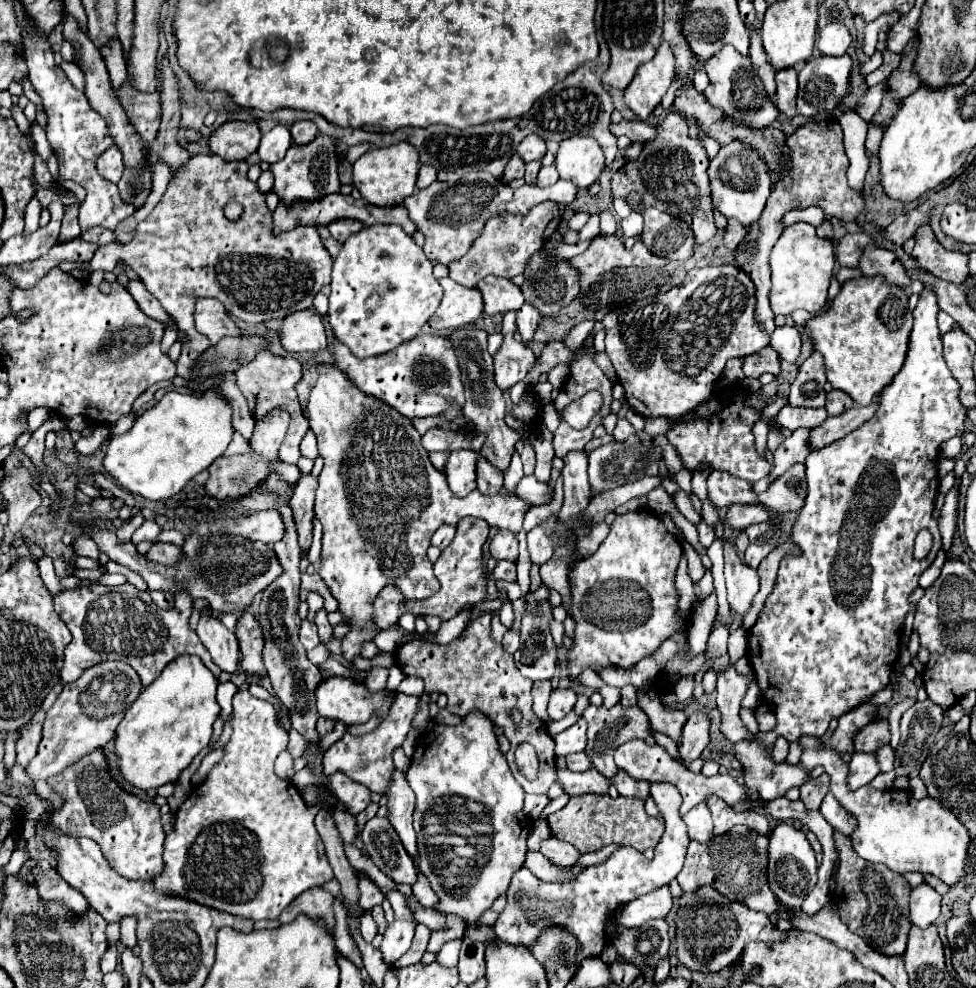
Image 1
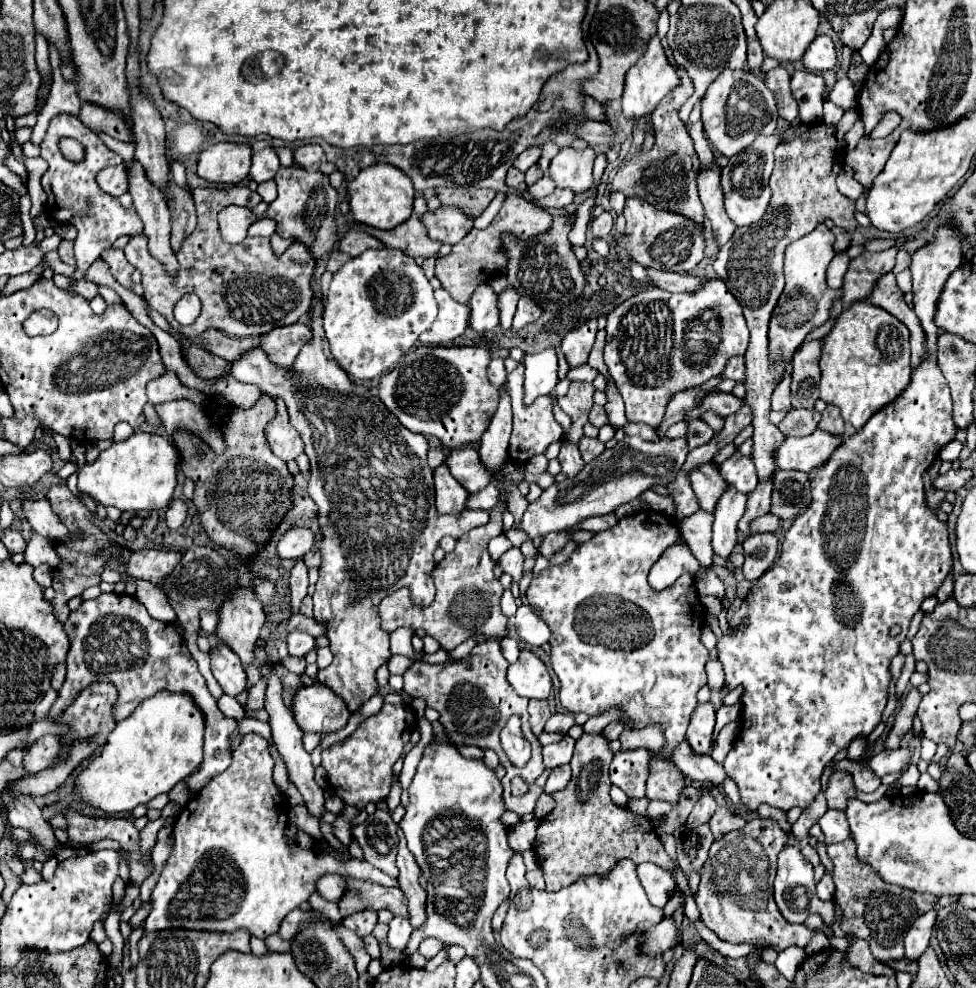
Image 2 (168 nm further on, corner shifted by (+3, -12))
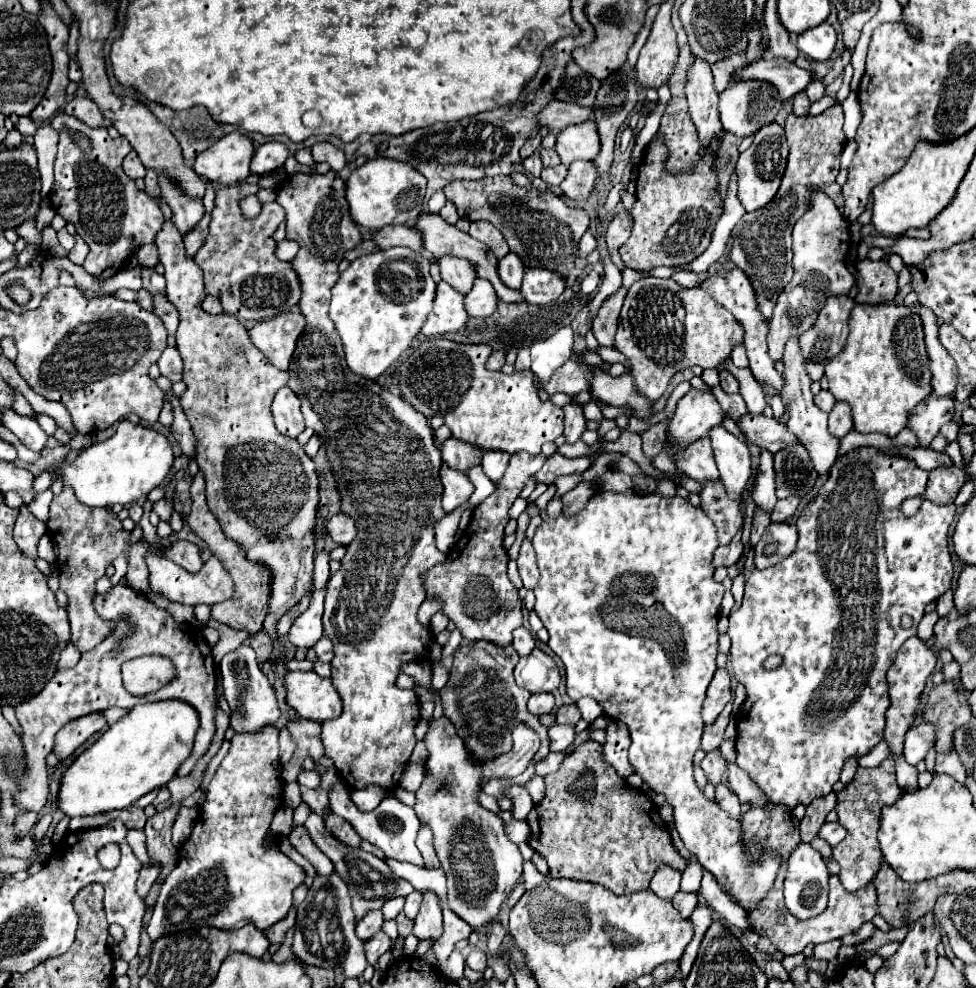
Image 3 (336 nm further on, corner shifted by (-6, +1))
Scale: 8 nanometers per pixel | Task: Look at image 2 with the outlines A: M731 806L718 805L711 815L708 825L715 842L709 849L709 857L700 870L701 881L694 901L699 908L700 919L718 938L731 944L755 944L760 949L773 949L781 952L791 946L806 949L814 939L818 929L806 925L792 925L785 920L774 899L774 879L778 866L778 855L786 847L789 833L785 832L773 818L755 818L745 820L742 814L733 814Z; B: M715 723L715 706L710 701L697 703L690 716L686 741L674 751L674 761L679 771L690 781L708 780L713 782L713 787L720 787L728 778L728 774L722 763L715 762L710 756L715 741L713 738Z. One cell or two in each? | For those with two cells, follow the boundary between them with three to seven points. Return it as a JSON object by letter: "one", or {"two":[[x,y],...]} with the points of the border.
{"A":{"two":[[747,821],[741,827],[725,833],[715,841]]},"B":{"two":[[686,741],[694,751],[709,753]]}}

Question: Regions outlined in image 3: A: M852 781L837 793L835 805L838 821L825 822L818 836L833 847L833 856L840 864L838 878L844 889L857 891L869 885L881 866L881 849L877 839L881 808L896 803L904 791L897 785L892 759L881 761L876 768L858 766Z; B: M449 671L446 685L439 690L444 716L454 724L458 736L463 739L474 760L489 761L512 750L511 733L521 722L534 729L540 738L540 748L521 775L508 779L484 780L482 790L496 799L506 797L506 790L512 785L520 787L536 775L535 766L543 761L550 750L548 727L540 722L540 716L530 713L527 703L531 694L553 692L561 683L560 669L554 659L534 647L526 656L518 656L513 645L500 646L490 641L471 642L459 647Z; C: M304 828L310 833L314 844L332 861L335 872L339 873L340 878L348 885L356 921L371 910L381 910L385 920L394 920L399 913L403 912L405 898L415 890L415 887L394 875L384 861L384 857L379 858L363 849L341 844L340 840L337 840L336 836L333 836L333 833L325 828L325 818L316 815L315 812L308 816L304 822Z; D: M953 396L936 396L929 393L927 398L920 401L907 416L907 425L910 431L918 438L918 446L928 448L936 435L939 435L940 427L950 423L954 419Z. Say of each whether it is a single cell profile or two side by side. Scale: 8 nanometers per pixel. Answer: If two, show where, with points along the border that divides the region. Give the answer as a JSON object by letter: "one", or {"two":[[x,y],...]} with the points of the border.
{"A":{"two":[[838,820],[845,828],[846,833],[833,847]]},"B":{"two":[[519,656],[512,672],[514,680],[531,693]]},"C":{"two":[[405,897],[396,896],[389,898],[380,907],[381,909]]},"D":"one"}

